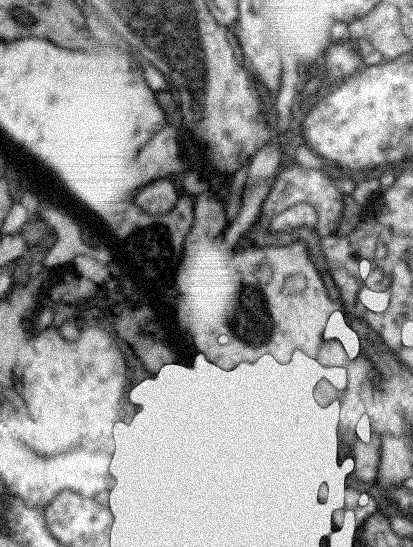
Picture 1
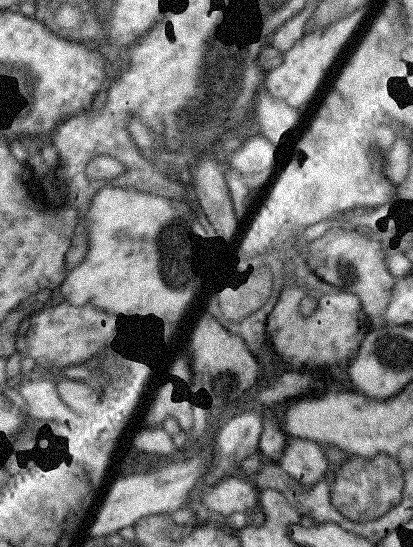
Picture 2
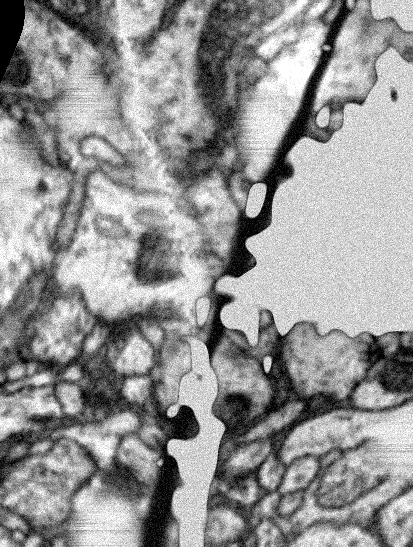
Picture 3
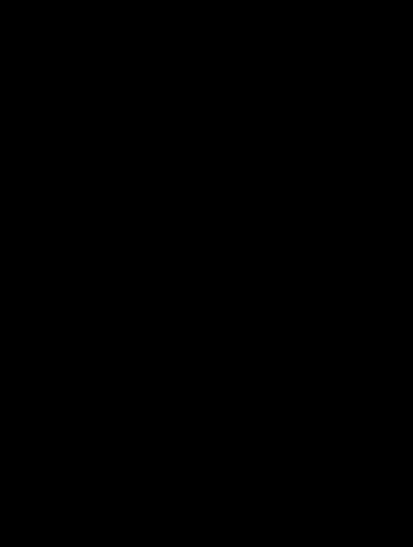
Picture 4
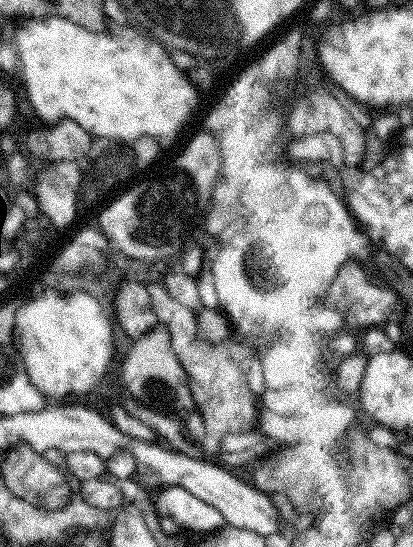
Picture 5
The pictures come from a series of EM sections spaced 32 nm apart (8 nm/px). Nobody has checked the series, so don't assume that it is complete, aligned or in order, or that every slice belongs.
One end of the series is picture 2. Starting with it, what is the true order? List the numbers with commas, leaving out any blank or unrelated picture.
2, 3, 1, 5

